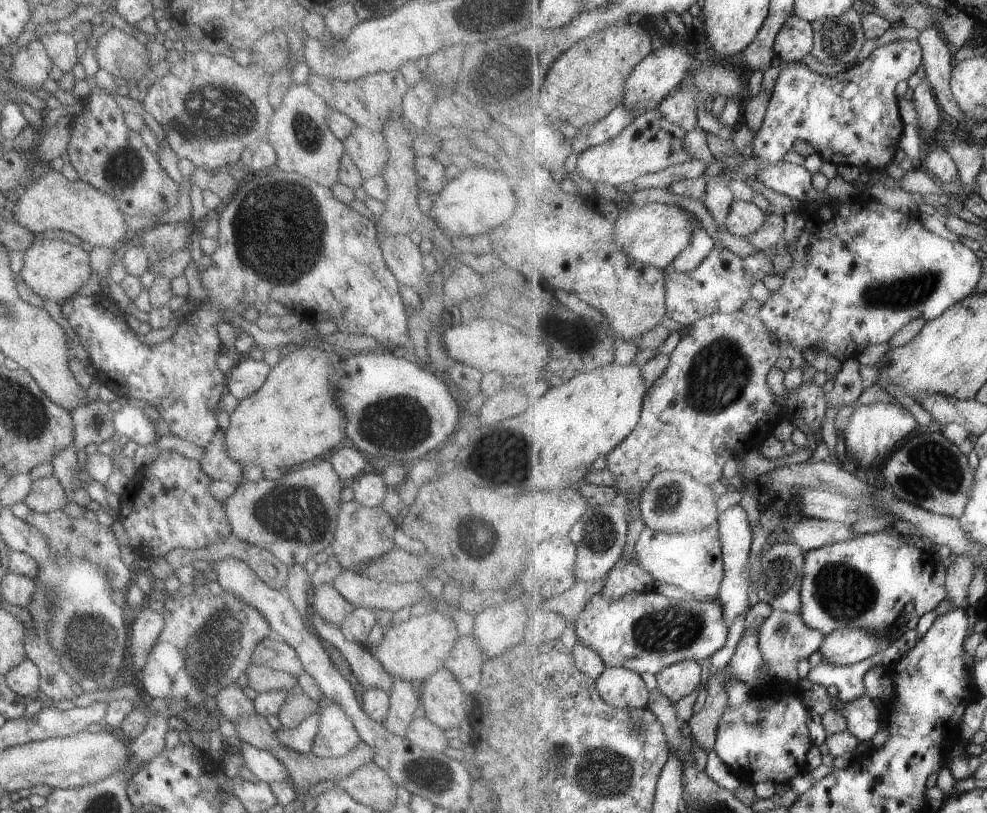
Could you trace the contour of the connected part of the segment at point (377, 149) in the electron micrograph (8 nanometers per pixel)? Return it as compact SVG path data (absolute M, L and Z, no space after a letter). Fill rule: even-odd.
M353 126L353 130L341 140L343 152L351 158L361 179L380 176L387 162L387 148L380 132L374 132L361 126Z

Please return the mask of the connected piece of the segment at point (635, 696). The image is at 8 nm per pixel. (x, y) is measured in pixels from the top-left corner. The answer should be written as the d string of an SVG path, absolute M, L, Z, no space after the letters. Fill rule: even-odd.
M607 667L597 680L599 694L614 707L623 710L647 709L650 691L644 678L623 667Z

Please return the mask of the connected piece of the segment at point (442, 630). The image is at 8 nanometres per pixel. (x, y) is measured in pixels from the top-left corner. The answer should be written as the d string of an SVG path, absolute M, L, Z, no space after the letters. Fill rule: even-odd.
M437 611L408 617L401 623L384 629L381 641L371 651L372 657L390 676L420 684L429 674L443 667L456 642L458 633L455 632L451 620L451 617L443 616Z

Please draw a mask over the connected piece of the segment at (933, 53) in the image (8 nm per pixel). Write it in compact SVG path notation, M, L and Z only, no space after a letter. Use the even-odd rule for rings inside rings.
M927 28L919 33L917 40L923 49L924 72L932 84L942 110L957 121L971 125L952 91L952 70L955 61L947 40L937 28Z

